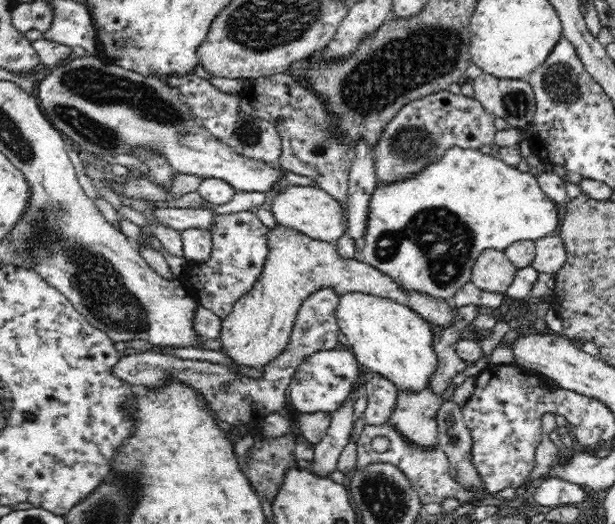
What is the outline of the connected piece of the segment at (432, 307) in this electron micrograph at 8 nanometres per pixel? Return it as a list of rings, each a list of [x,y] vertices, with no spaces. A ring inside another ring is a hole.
[[[282,225],[269,230],[268,240],[269,255],[260,278],[252,292],[236,302],[232,312],[222,322],[220,336],[216,338],[220,343],[220,348],[216,351],[222,352],[232,361],[230,369],[234,369],[238,375],[237,370],[241,366],[263,368],[284,352],[291,339],[302,300],[326,286],[339,295],[344,292],[364,292],[395,300],[408,305],[427,323],[444,329],[453,325],[457,307],[452,301],[407,290],[403,284],[398,284],[390,275],[371,264],[358,258],[347,259],[340,256],[333,242],[314,240]]]

